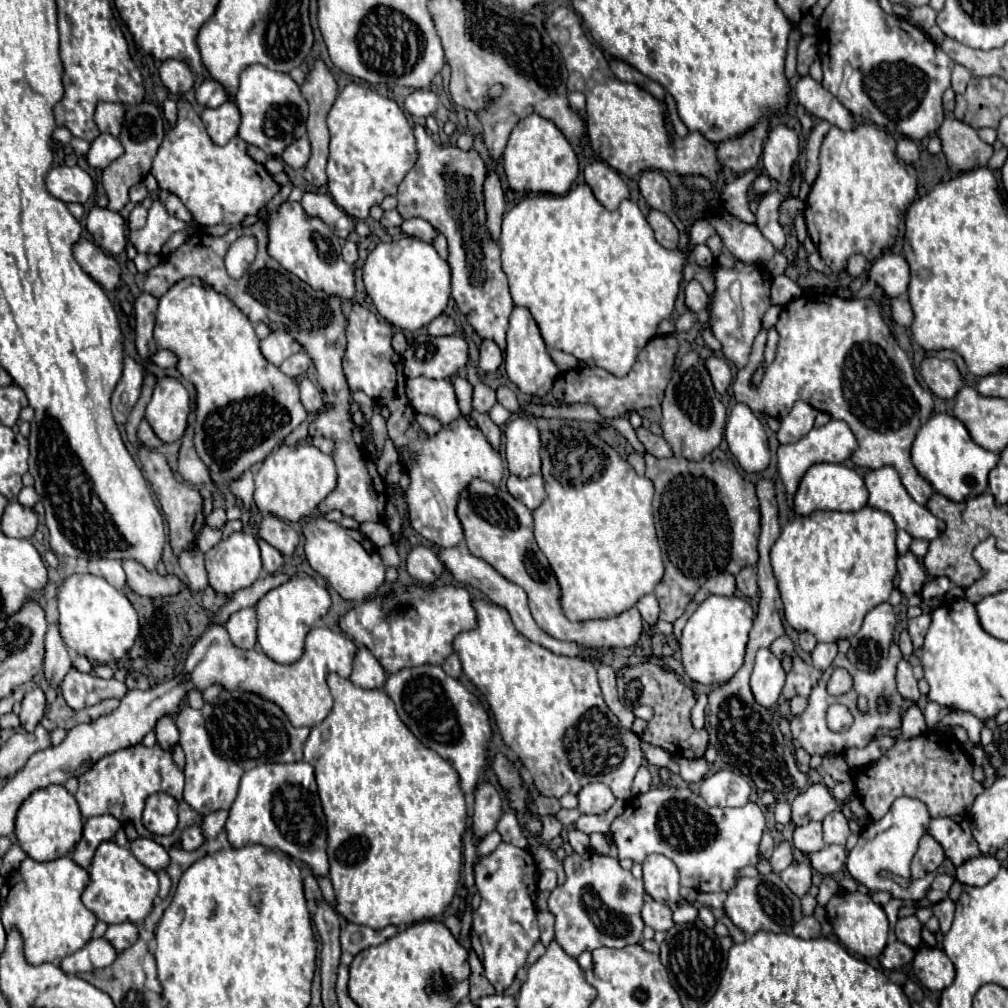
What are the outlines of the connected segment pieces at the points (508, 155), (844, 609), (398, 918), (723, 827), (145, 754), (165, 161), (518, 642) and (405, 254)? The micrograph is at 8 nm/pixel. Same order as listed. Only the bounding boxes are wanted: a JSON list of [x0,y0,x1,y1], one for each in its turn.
[[502,115,578,195],[770,507,896,641],[304,673,468,929],[608,787,766,893],[76,743,202,847],[152,99,280,225],[454,599,642,799],[364,237,450,331]]

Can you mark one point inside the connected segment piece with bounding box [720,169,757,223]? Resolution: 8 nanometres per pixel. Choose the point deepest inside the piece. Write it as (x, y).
(733, 196)

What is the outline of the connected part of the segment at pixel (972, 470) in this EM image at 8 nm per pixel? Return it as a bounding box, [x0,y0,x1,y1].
[912,413,998,501]

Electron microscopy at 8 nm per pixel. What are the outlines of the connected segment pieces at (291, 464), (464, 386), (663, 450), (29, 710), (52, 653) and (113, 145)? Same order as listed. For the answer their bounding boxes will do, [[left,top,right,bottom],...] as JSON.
[[254,445,336,521],[454,377,472,417],[636,427,674,457],[20,687,46,733],[44,625,72,687],[86,133,124,169]]

